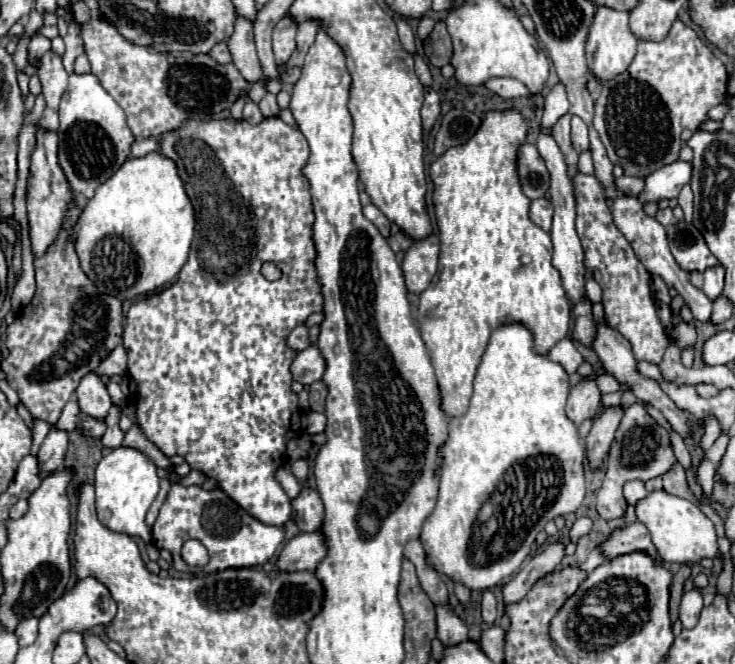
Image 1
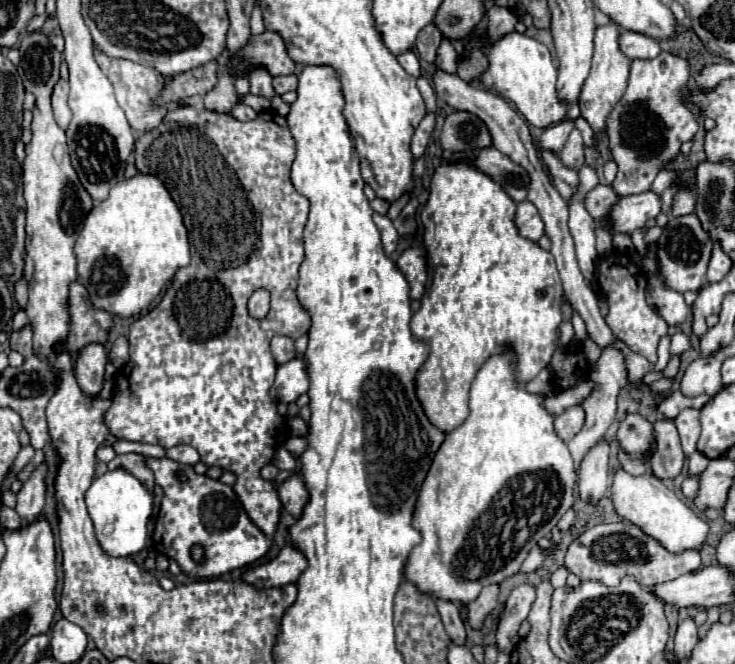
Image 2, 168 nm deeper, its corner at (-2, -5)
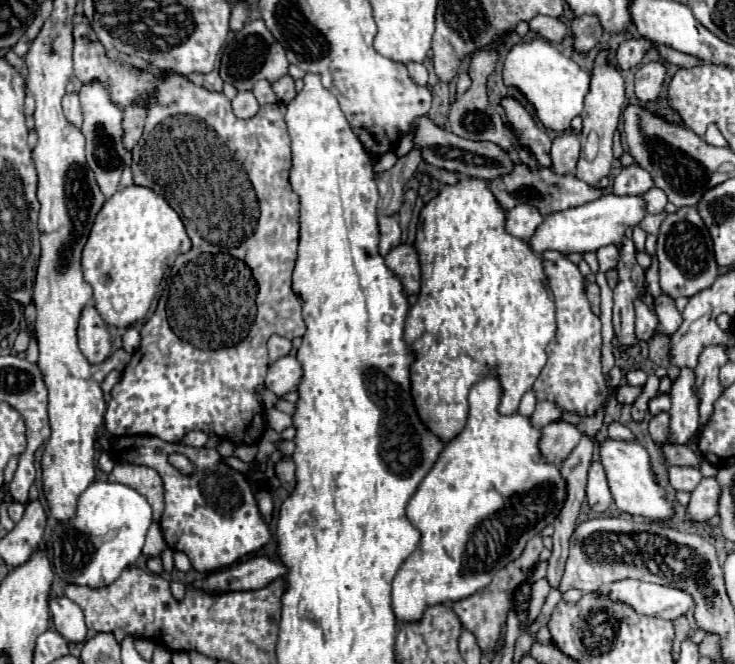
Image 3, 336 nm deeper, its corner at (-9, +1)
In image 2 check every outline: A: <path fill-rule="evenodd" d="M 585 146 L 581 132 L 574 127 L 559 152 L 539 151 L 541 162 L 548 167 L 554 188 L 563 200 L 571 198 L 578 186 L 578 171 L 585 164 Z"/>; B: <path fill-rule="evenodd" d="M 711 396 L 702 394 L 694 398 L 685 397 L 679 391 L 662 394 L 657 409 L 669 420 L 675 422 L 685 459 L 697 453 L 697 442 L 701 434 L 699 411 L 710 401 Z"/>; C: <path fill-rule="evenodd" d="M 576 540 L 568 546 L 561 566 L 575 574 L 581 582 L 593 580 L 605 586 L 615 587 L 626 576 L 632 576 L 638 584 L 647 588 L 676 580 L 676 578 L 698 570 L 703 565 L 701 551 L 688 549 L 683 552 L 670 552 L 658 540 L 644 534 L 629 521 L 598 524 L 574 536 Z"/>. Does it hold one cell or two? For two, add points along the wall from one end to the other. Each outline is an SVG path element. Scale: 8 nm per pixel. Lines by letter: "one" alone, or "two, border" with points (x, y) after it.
A: two, border (555, 153), (567, 167), (572, 167), (577, 171)
B: two, border (698, 411), (694, 408), (686, 407), (673, 420)
C: one

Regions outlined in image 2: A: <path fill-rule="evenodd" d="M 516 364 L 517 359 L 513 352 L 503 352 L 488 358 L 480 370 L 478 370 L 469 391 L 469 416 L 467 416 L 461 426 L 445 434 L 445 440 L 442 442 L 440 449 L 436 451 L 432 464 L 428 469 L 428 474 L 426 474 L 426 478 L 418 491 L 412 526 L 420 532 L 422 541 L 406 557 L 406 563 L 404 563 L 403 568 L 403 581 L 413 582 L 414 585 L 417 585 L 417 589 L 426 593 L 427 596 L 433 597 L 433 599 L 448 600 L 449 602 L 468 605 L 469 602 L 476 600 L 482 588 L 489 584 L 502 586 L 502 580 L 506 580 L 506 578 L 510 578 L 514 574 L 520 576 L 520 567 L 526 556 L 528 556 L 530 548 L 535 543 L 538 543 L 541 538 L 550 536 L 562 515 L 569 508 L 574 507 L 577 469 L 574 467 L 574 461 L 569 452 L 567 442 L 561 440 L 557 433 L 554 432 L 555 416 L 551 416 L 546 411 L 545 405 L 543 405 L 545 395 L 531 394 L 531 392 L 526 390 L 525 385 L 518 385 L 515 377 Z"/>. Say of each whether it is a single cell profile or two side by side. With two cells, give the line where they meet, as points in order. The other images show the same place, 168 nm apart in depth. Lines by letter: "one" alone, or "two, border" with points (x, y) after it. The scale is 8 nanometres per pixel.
A: one

